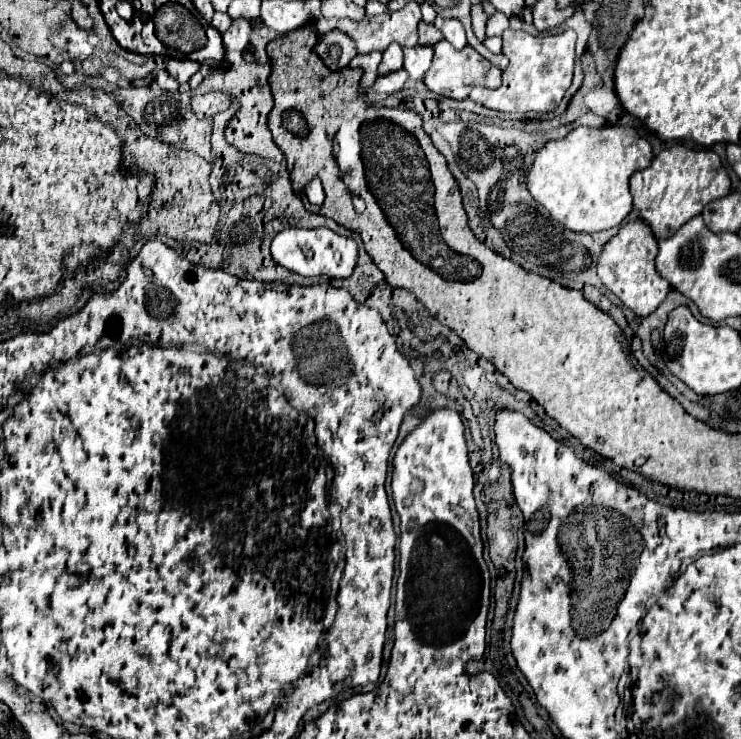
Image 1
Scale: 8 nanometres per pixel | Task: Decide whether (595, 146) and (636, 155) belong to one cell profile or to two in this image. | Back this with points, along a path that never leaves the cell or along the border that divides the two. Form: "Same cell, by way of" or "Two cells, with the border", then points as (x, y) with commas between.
Same cell, by way of (627, 163)

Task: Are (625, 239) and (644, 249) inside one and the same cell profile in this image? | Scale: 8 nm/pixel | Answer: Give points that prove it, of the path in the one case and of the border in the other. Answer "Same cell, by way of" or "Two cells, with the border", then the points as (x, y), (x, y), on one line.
Same cell, by way of (636, 234)

